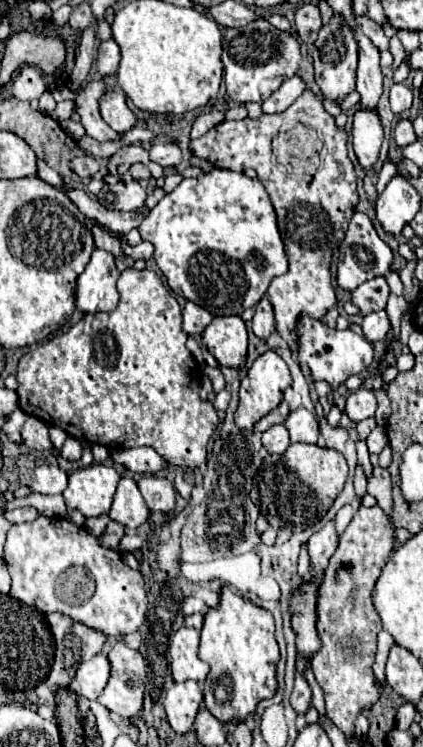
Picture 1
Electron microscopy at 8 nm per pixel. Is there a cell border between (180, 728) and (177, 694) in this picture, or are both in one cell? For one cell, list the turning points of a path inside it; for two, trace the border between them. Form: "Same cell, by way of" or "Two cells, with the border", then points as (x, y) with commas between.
Same cell, by way of (178, 714)

